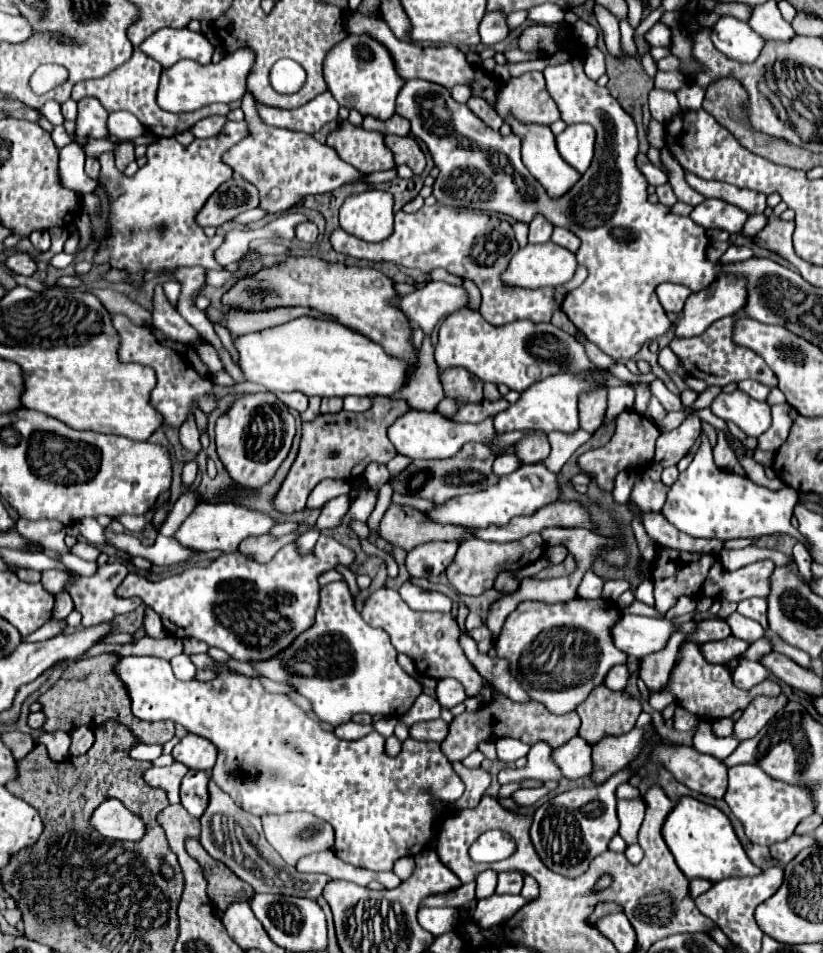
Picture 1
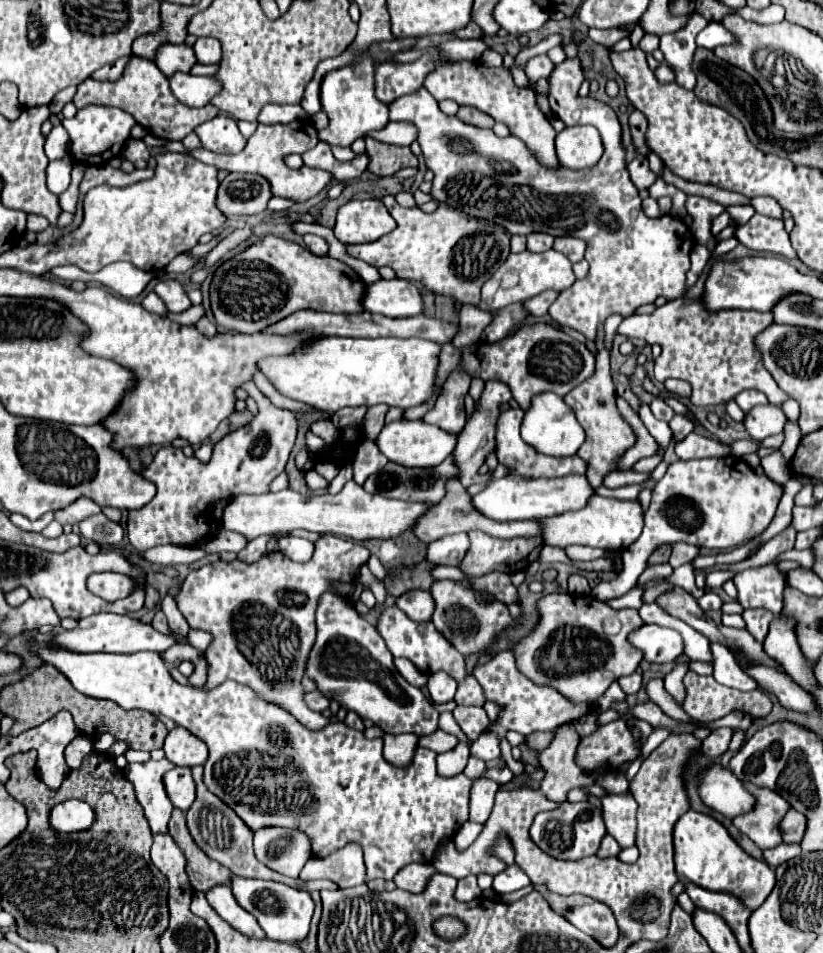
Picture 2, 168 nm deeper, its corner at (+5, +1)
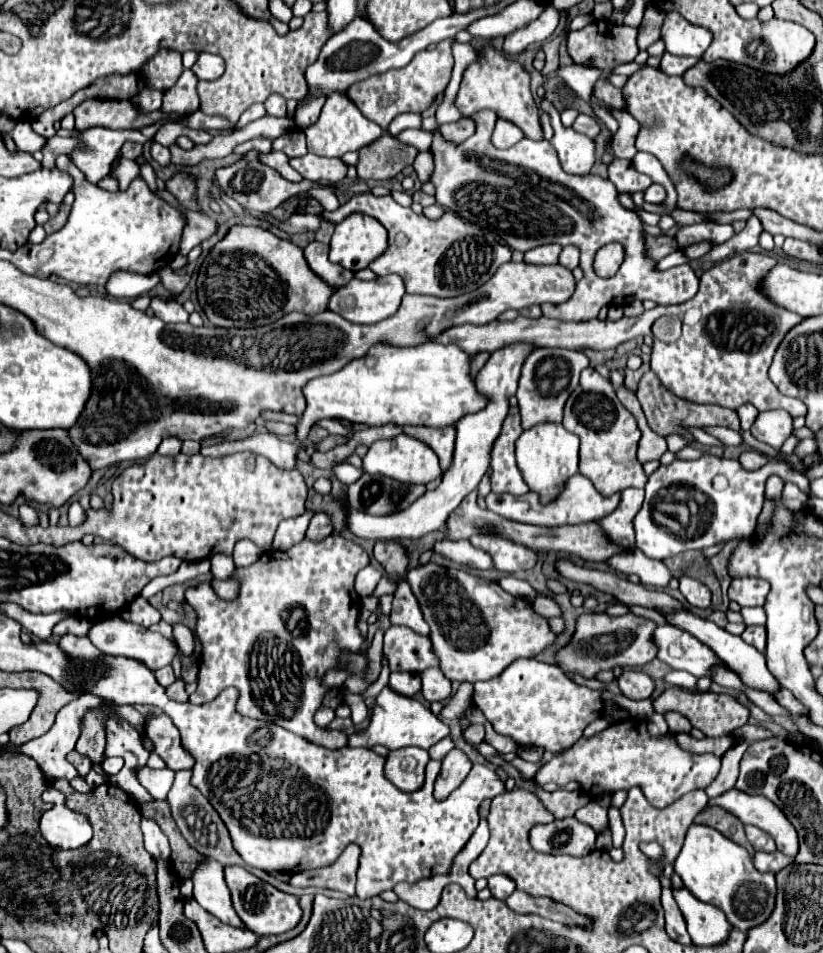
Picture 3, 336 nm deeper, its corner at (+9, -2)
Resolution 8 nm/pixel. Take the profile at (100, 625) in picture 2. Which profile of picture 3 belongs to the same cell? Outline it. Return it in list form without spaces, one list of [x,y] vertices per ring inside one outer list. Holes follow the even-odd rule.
[[[119,615],[103,619],[103,621],[95,621],[87,633],[87,637],[91,639],[91,643],[107,655],[123,655],[123,657],[133,657],[139,659],[143,663],[147,663],[147,667],[151,667],[151,671],[157,671],[165,665],[171,665],[171,659],[175,655],[175,643],[169,641],[167,637],[163,637],[161,633],[153,633],[143,625],[131,623]]]

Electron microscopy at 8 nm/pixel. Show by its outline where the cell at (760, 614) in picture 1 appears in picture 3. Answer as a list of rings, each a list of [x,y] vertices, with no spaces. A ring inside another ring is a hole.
[[[749,625],[741,635],[749,645],[757,647],[757,651],[765,651],[765,627],[763,625]]]

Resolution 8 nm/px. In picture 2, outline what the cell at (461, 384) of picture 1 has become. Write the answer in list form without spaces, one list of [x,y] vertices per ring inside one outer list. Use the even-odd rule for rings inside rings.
[[[453,370],[449,378],[445,380],[443,394],[437,398],[435,406],[421,418],[427,424],[435,424],[439,428],[445,428],[447,432],[453,432],[457,436],[465,426],[465,406],[463,398],[469,392],[471,376],[465,370]]]

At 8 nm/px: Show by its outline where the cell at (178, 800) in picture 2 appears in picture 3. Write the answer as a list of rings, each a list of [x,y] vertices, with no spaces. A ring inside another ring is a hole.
[[[143,767],[139,771],[139,781],[141,785],[157,799],[157,801],[165,801],[167,799],[167,793],[171,789],[171,783],[175,779],[175,771],[171,769],[149,769],[149,767]]]

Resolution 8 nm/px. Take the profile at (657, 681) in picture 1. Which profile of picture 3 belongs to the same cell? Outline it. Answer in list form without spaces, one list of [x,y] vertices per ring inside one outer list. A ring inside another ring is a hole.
[[[667,711],[663,717],[665,717],[671,733],[689,733],[691,731],[691,723],[685,715],[675,713],[675,711]]]

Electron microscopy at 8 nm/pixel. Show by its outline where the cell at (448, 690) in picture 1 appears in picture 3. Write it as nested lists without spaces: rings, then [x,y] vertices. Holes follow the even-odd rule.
[[[431,667],[431,669],[423,671],[421,681],[423,681],[421,693],[429,703],[445,701],[451,695],[451,681],[443,675],[443,671],[439,667]]]

